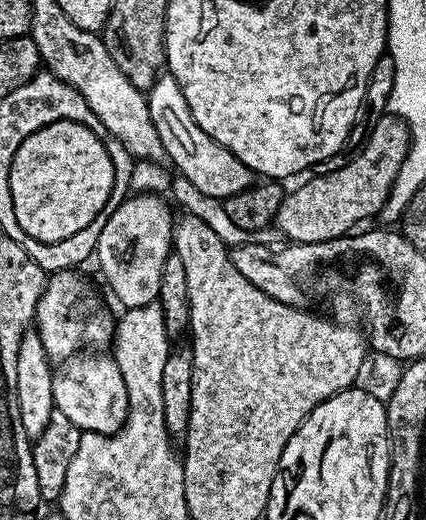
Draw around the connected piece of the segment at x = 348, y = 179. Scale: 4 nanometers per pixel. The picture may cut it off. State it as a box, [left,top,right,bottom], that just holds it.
[276,114,409,244]

